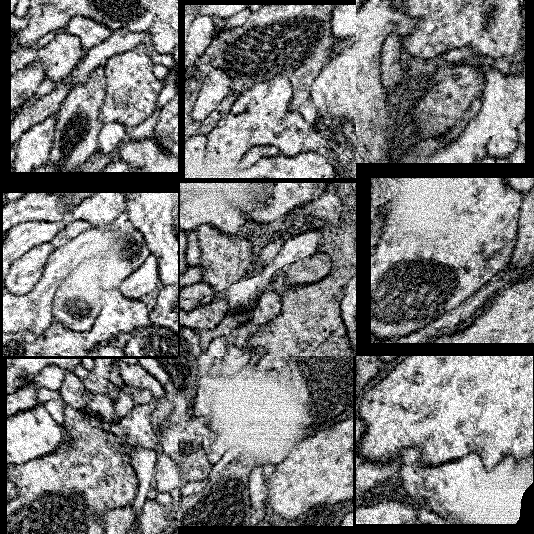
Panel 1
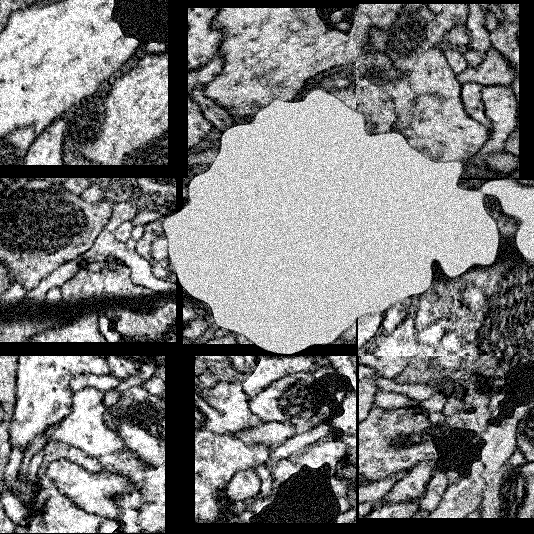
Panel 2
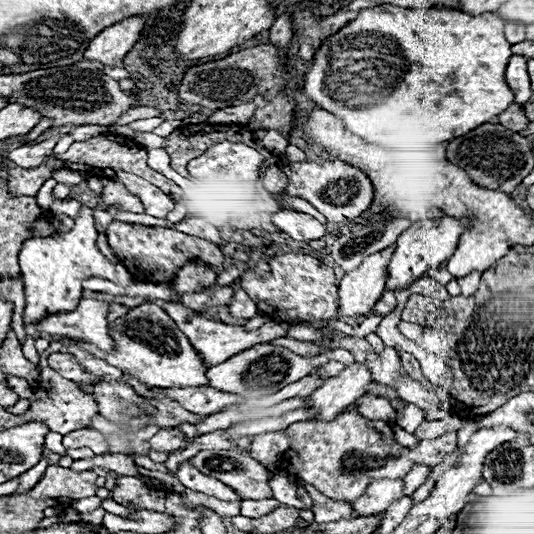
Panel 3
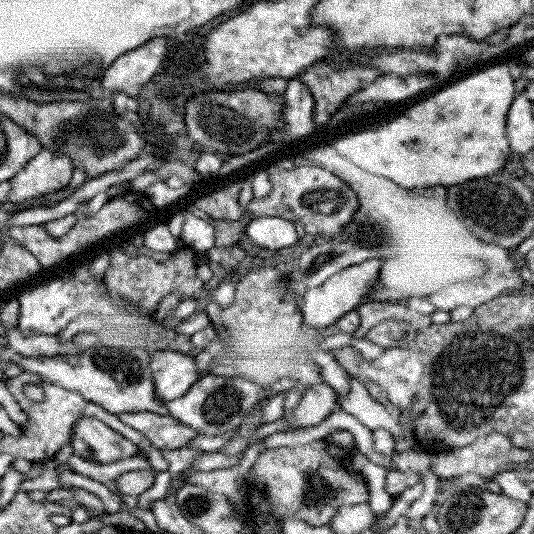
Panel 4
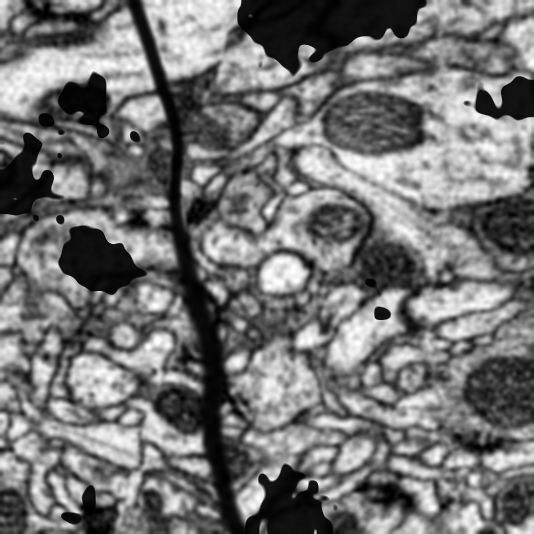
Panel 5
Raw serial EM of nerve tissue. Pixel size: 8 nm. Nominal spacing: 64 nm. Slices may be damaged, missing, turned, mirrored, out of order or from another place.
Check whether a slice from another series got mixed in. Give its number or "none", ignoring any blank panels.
none

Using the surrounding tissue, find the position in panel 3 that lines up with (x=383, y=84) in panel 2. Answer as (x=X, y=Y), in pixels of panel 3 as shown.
(x=448, y=22)

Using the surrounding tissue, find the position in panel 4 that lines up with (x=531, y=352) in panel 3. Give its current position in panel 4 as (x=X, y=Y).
(x=503, y=386)

